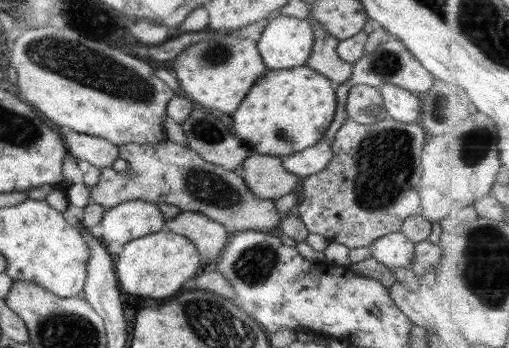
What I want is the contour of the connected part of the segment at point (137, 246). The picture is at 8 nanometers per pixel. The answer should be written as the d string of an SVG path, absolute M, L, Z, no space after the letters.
M164 228L158 233L129 241L123 246L114 256L114 271L117 280L123 285L123 291L131 295L161 299L173 295L183 287L183 283L197 277L203 261L198 249L187 237Z

